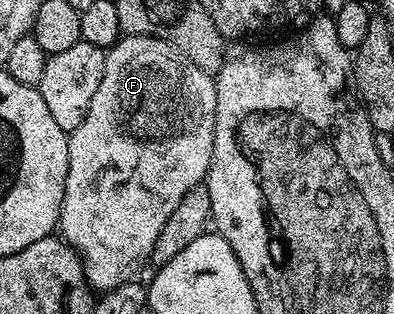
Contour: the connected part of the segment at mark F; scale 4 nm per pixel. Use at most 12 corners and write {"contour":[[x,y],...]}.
{"contour":[[124,35],[68,134],[59,236],[96,291],[208,176],[216,83]]}

